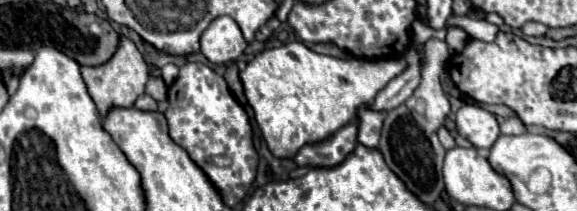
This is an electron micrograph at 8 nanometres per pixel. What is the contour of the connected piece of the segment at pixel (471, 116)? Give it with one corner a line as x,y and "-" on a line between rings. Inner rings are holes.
464,103
456,111
456,131
478,149
490,149
500,135
496,117
474,103

